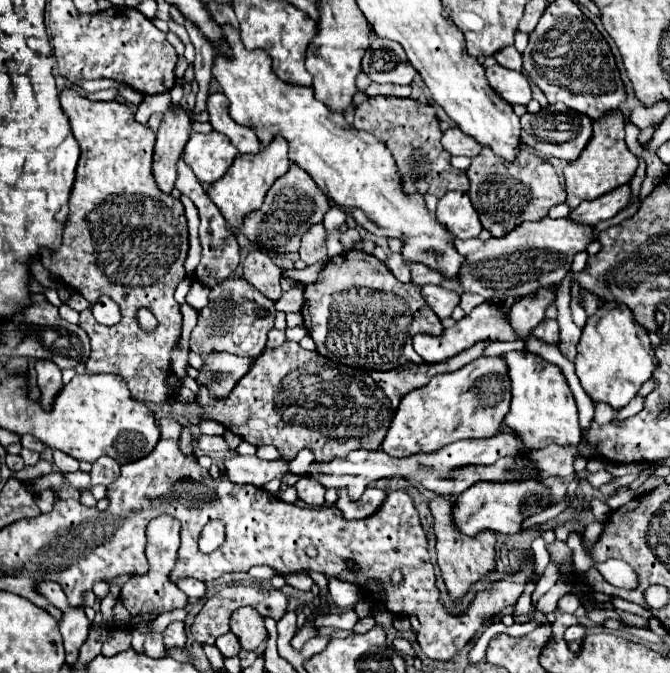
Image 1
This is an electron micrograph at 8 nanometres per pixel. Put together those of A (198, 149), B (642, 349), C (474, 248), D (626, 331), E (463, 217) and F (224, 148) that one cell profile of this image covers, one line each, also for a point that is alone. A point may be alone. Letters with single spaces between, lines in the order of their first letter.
A F
B D
C
E

